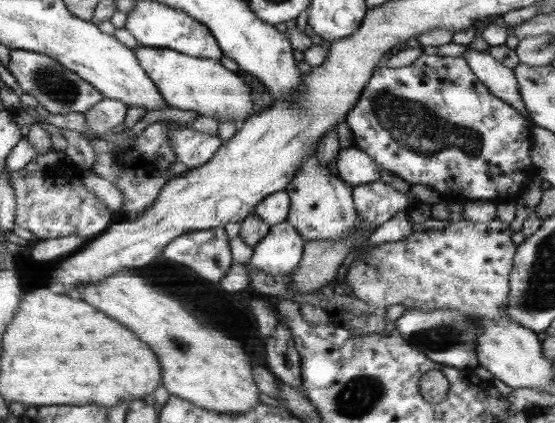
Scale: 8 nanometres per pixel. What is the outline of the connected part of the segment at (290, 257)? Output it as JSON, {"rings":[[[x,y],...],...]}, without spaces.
{"rings":[[[286,221],[271,227],[269,233],[253,247],[249,264],[268,276],[284,277],[299,266],[305,250],[305,241]]]}

